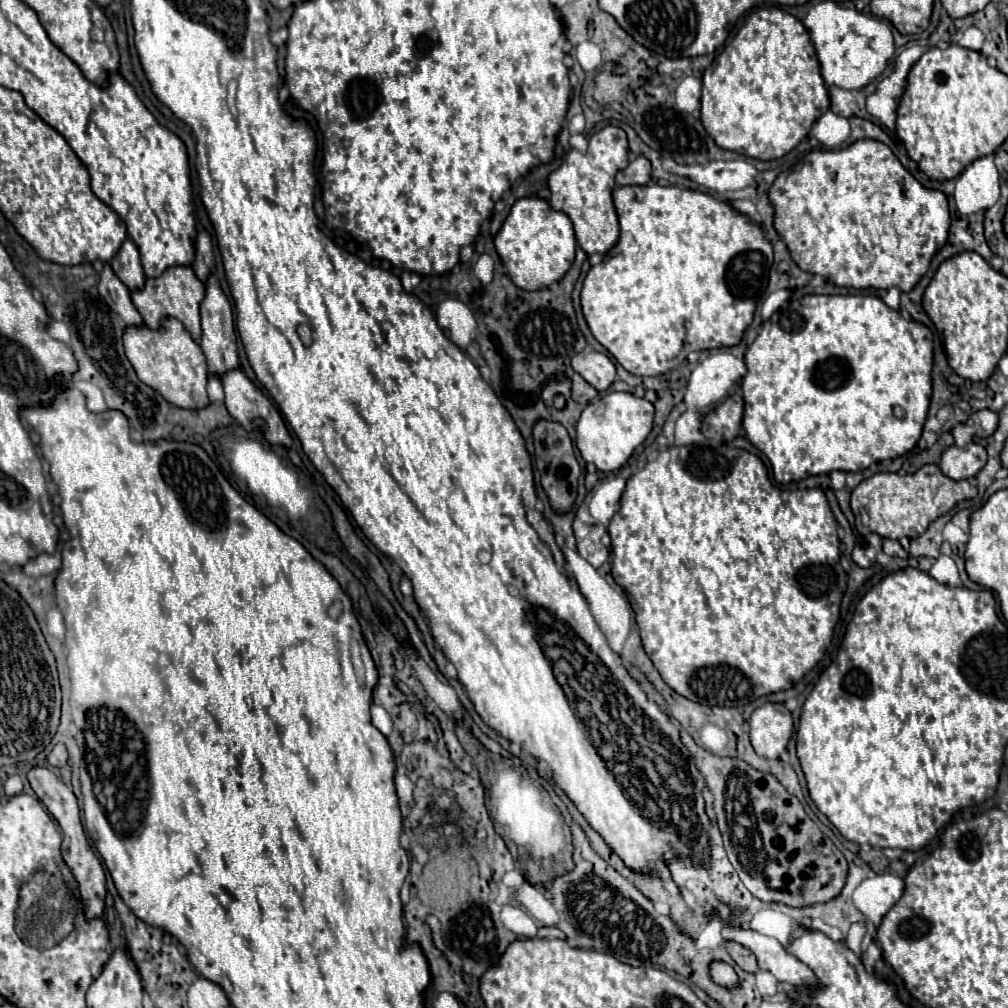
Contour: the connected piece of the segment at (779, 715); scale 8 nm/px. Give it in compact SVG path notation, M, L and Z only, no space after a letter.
M766 703L750 717L750 741L760 757L778 759L786 751L792 731L792 713L782 703Z

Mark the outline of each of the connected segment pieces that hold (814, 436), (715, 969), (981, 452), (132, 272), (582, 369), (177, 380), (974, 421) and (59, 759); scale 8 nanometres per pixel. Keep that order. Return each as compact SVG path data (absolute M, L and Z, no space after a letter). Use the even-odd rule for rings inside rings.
M804 295L800 299L792 299L788 305L778 309L768 321L764 321L760 335L748 347L744 355L748 375L742 379L744 393L744 431L754 447L758 447L772 463L772 471L778 483L790 483L806 479L808 475L824 475L830 471L862 471L868 465L884 459L894 459L908 453L922 435L926 411L932 397L932 331L918 323L906 321L898 311L890 309L880 297L874 295ZM902 407L906 411L904 419L894 417L892 409Z
M712 961L708 965L708 973L710 973L710 979L716 985L722 985L722 987L728 987L728 989L738 987L738 975L736 975L736 971L728 963L724 963L724 961Z
M968 443L966 447L948 447L942 453L940 469L950 479L972 479L986 465L986 449L980 443Z
M126 239L126 243L120 247L118 255L112 259L110 263L112 271L116 273L116 277L130 289L130 291L138 291L142 289L146 277L140 265L140 253L136 249L136 245Z
M576 353L572 357L572 369L580 373L598 391L606 391L616 381L616 365L604 353Z
M166 319L158 331L142 327L128 327L124 335L126 357L130 359L136 375L154 391L158 391L168 403L182 409L204 409L210 405L206 395L206 359L200 349L182 327L178 319Z
M982 409L982 411L976 411L974 415L970 415L970 419L966 423L974 429L976 437L990 437L998 427L998 413L990 411L990 409Z
M54 745L52 747L52 751L50 751L50 755L48 755L48 763L52 765L52 767L64 767L66 765L66 761L68 761L68 753L66 753L66 747L64 745Z

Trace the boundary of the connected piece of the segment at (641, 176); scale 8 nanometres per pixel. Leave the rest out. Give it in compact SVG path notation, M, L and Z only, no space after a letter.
M636 157L626 169L618 171L616 185L646 185L650 183L650 161L646 157Z

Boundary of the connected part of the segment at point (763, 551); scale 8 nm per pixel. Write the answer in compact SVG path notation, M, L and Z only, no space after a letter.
M706 443L688 447L674 445L650 461L642 471L634 473L626 483L622 507L608 525L608 533L612 537L612 577L626 591L632 603L644 651L652 657L662 679L682 697L718 707L746 705L758 697L790 689L798 683L822 659L840 617L840 601L846 589L842 577L846 577L846 571L840 565L836 527L838 523L822 489L782 491L770 483L762 459L744 449L738 451L726 445L712 447Z

